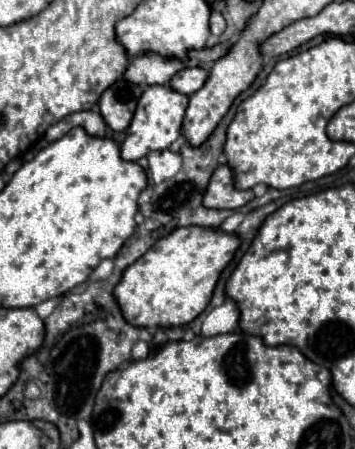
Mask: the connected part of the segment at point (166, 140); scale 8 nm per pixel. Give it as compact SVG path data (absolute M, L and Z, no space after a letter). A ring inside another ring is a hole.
M148 85L138 101L134 119L126 131L126 141L122 143L122 159L138 161L150 151L160 151L170 147L180 137L186 107L188 107L188 95L178 93L168 85Z

